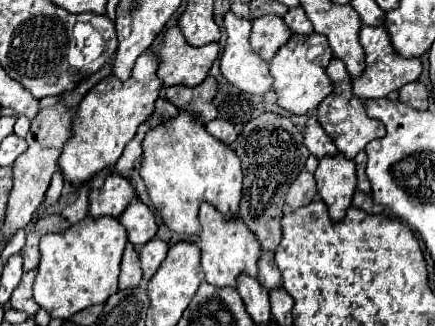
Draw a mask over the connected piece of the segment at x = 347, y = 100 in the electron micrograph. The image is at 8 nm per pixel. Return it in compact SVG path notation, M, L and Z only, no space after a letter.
M333 59L327 67L329 71L329 77L333 81L333 91L331 95L319 105L317 109L317 119L321 123L321 127L329 133L329 137L335 141L337 149L347 157L347 159L353 159L359 151L363 151L367 147L369 141L373 139L379 139L379 137L385 137L385 127L379 119L371 119L367 117L365 113L365 101L363 99L357 99L353 95L353 89L349 91L349 85L351 85L351 77L345 69L345 63L341 59Z

